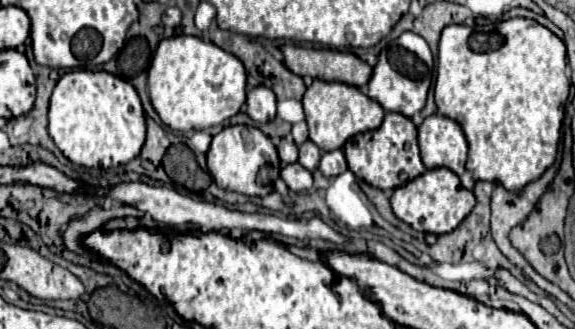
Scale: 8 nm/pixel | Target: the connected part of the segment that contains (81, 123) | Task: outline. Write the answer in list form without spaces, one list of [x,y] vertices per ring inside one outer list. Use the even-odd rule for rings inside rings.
[[[77,70],[65,74],[53,90],[49,134],[73,164],[107,170],[139,156],[145,142],[145,112],[137,90],[127,80],[109,72]]]

